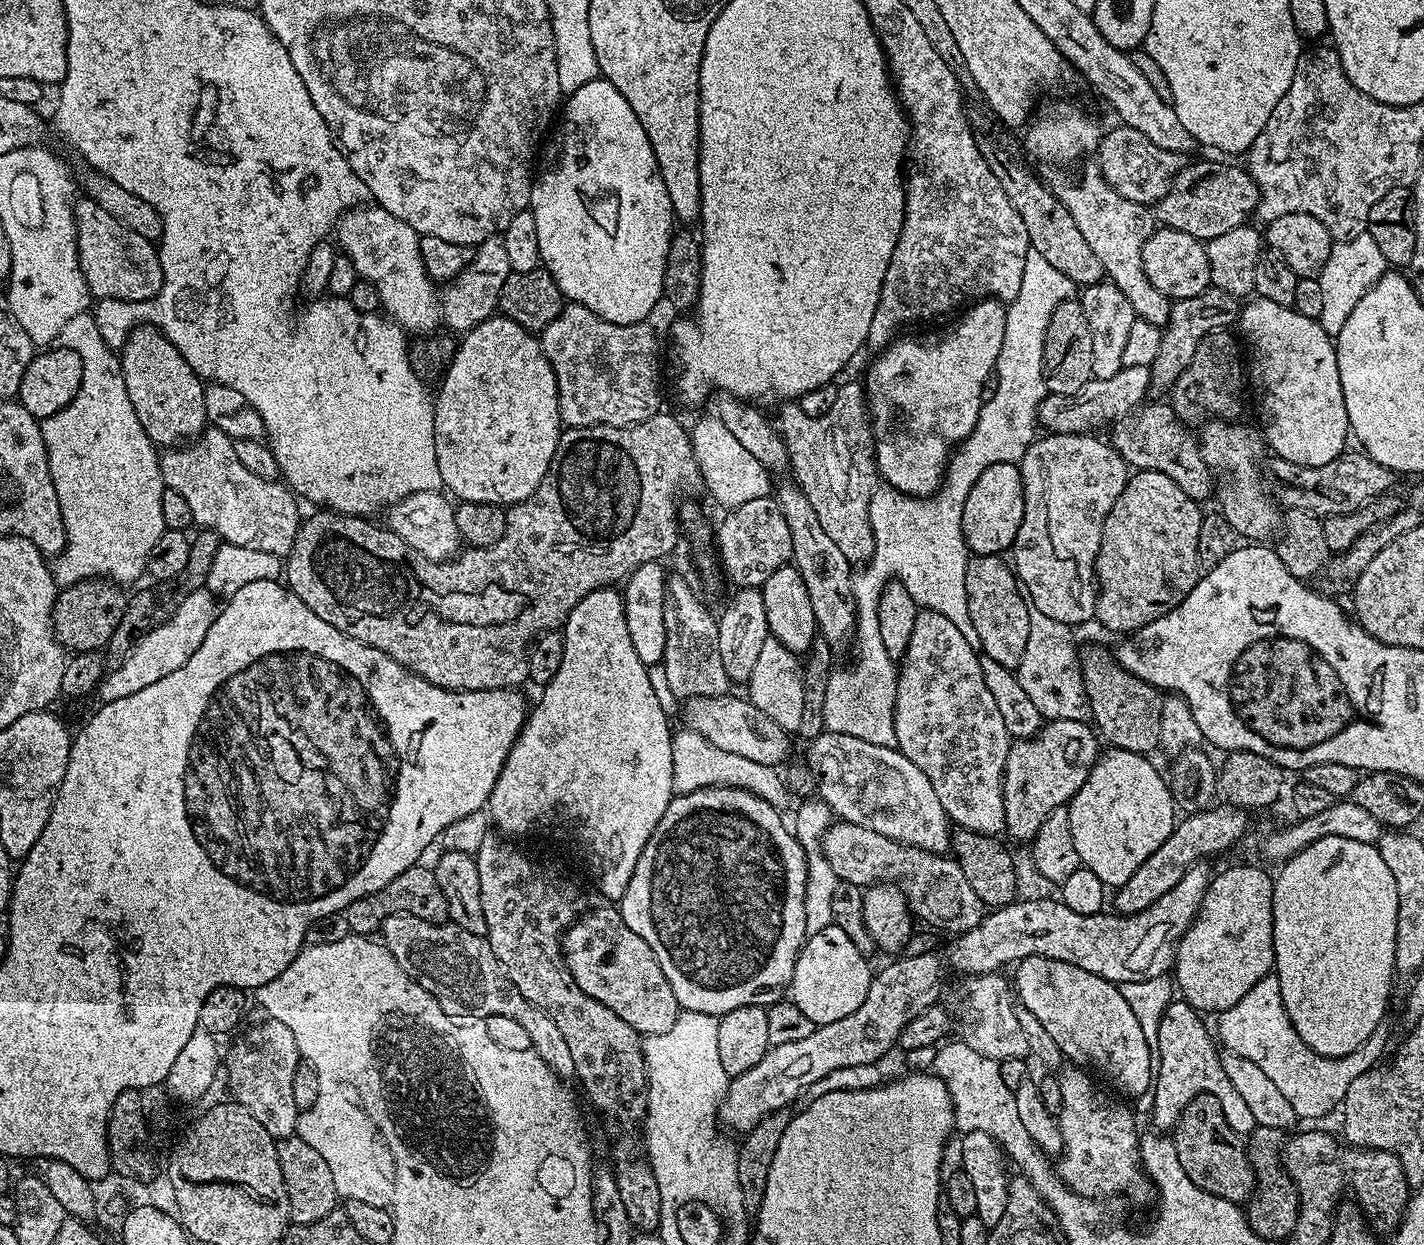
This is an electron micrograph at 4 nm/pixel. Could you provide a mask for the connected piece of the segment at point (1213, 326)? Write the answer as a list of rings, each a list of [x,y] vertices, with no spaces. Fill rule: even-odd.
[[[1209,287],[1202,294],[1192,298],[1173,301],[1169,307],[1168,321],[1164,325],[1158,346],[1157,357],[1149,365],[1151,370],[1151,386],[1149,395],[1160,398],[1167,395],[1181,377],[1182,371],[1194,358],[1194,351],[1202,338],[1214,331],[1229,329],[1239,319],[1240,302],[1235,296],[1221,288]],[[1232,323],[1232,325],[1230,325]]]

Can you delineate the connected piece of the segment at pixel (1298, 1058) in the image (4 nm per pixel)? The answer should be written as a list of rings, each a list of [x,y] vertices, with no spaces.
[[[1270,974],[1259,980],[1254,986],[1254,990],[1250,990],[1250,994],[1246,994],[1246,998],[1242,998],[1242,1002],[1238,1002],[1234,1006],[1230,1006],[1225,1012],[1219,1013],[1218,1020],[1220,1020],[1219,1043],[1227,1051],[1238,1054],[1242,1058],[1250,1058],[1250,1062],[1254,1062],[1254,1066],[1259,1066],[1270,1078],[1270,1082],[1274,1082],[1274,1086],[1278,1086],[1278,1090],[1282,1090],[1284,1097],[1290,1101],[1290,1106],[1294,1106],[1294,1114],[1301,1121],[1316,1120],[1319,1116],[1334,1111],[1335,1108],[1337,1111],[1343,1105],[1344,1095],[1346,1090],[1349,1089],[1350,1082],[1354,1080],[1354,1074],[1351,1070],[1338,1070],[1342,1072],[1330,1073],[1320,1072],[1315,1065],[1319,1063],[1320,1057],[1300,1040],[1298,1030],[1286,1014],[1284,992],[1280,988],[1279,976]]]

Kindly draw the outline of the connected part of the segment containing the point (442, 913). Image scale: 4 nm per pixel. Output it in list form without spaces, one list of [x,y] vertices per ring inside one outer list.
[[[417,866],[398,874],[398,878],[382,886],[382,890],[350,902],[350,906],[344,909],[343,913],[346,922],[350,922],[350,930],[353,934],[371,937],[381,931],[387,916],[413,916],[428,920],[432,924],[445,923],[448,920],[448,900],[444,897],[444,891],[438,886],[435,871],[431,867]]]

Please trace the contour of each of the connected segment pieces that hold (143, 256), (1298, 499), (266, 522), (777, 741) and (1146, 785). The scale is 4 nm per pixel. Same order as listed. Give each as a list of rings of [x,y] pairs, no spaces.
[[[87,198],[75,201],[74,215],[80,269],[93,297],[142,300],[154,298],[158,294],[163,274],[160,254],[153,241],[134,234],[134,230],[126,230],[122,222],[110,218],[102,206]]]
[[[1345,451],[1344,455],[1334,458],[1334,462],[1326,462],[1326,466],[1298,466],[1279,458],[1273,459],[1272,472],[1284,483],[1278,495],[1279,503],[1285,509],[1306,510],[1321,518],[1361,511],[1391,486],[1394,474],[1386,466],[1374,462],[1367,452],[1355,451]]]
[[[215,426],[205,427],[191,442],[165,452],[160,456],[164,487],[178,490],[186,498],[193,521],[201,529],[218,533],[225,544],[287,557],[302,523],[297,497],[287,483],[258,478],[258,474],[246,470],[234,454],[234,441]]]
[[[735,694],[694,698],[683,701],[686,728],[696,731],[706,742],[728,750],[733,754],[742,754],[742,758],[751,758],[754,762],[780,766],[788,756],[788,736],[785,725],[772,721],[747,698],[739,700]]]
[[[1121,748],[1105,751],[1067,805],[1070,834],[1074,834],[1074,850],[1078,850],[1081,865],[1094,870],[1106,886],[1127,882],[1170,838],[1178,823],[1169,781],[1148,760],[1147,755]]]

